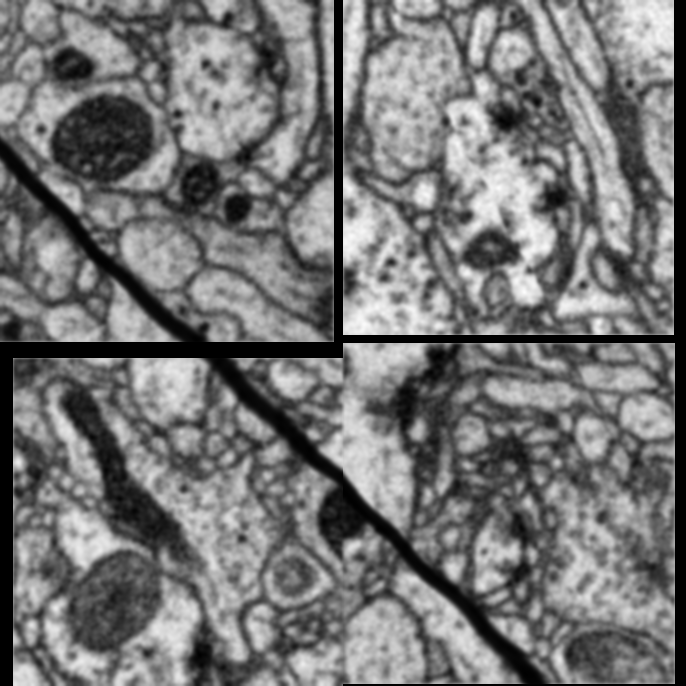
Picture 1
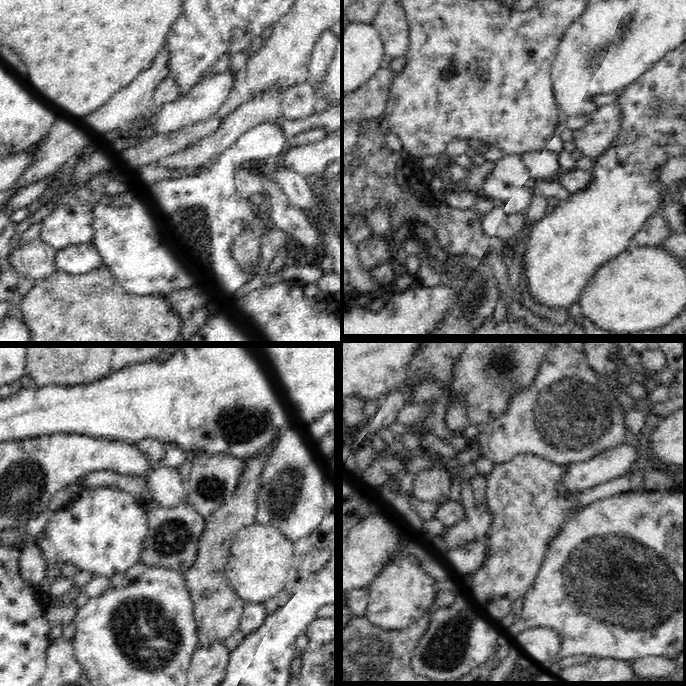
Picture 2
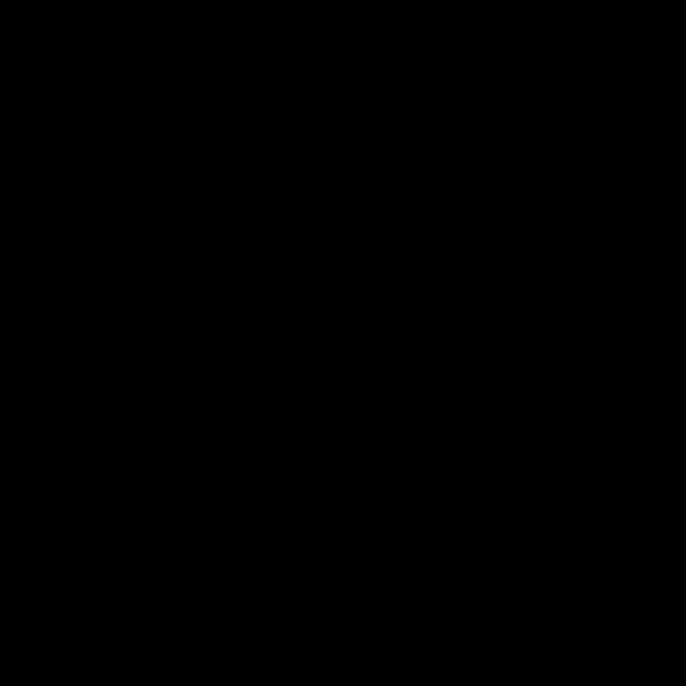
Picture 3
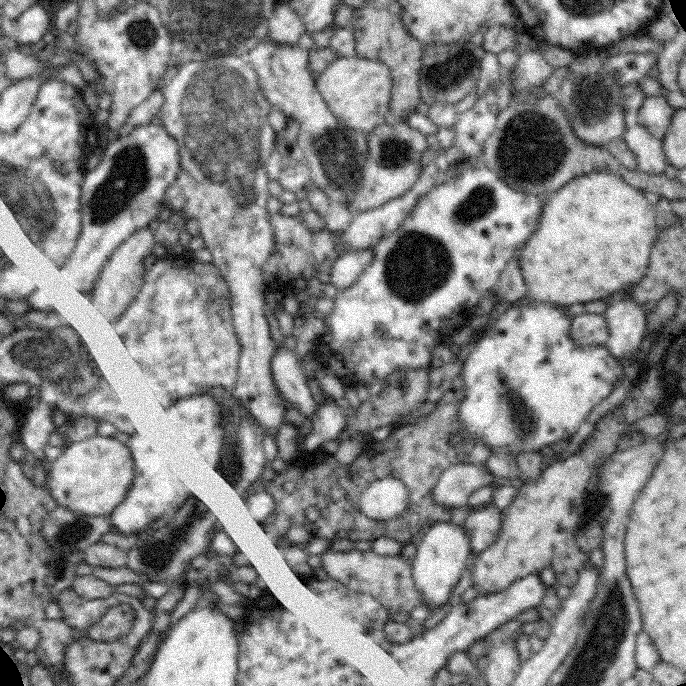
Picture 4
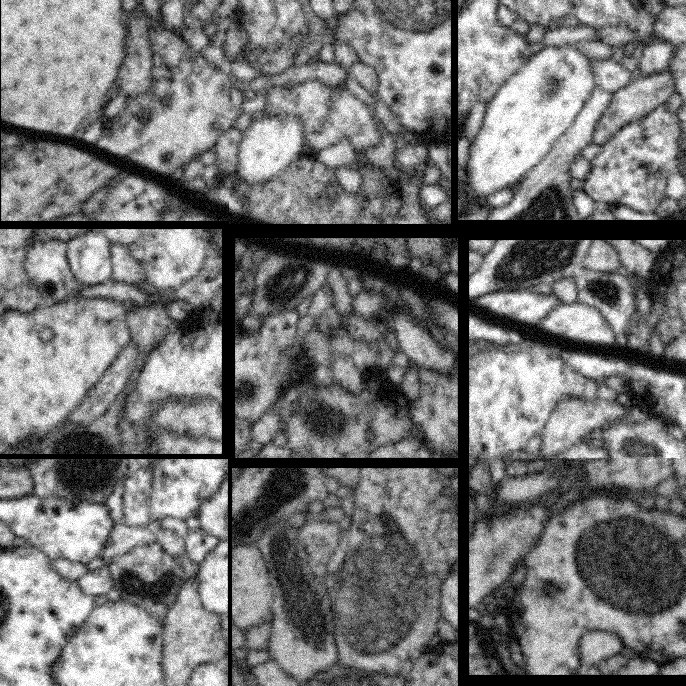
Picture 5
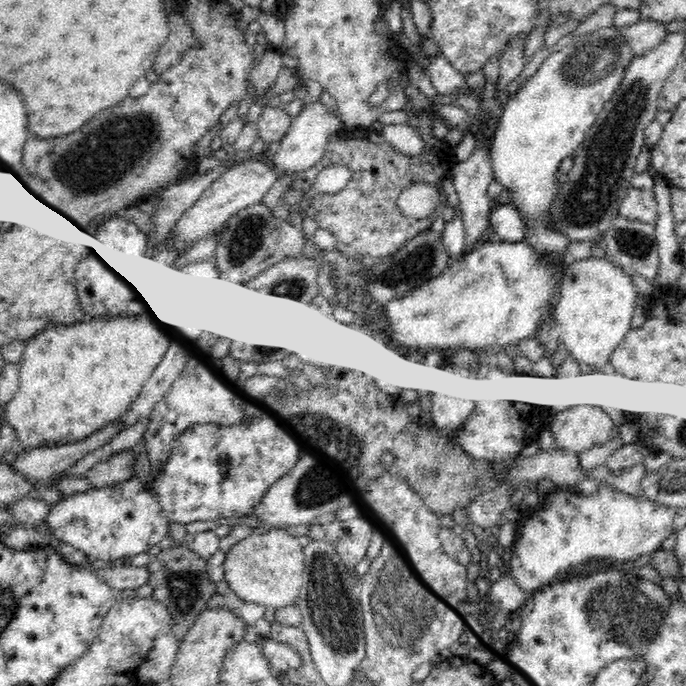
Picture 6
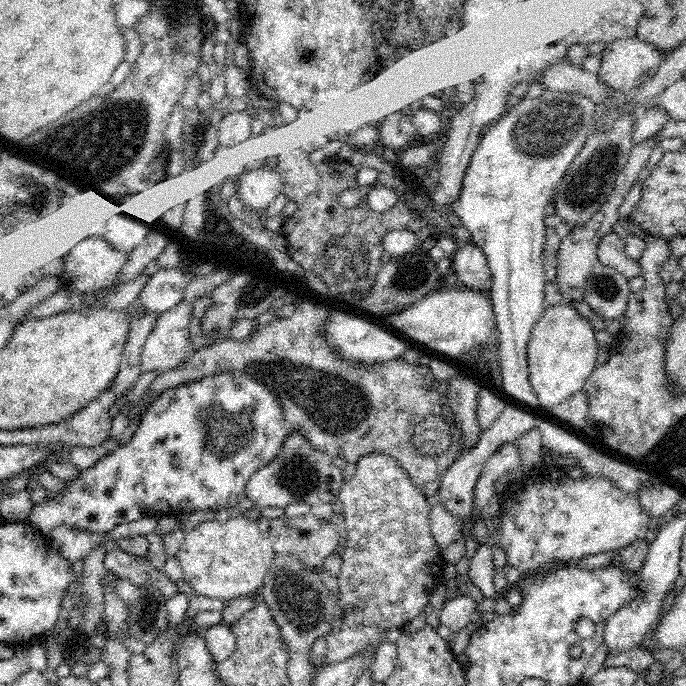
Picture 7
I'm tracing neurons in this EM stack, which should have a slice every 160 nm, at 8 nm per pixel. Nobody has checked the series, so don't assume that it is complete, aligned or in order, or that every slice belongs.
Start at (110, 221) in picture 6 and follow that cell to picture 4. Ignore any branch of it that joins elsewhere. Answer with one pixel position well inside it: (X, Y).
(590, 328)

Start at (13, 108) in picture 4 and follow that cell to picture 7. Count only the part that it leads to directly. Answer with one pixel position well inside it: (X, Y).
(625, 631)

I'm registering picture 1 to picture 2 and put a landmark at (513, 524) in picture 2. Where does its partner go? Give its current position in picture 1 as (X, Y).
(194, 511)

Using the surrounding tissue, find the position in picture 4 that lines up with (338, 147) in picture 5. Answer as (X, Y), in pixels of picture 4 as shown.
(385, 553)

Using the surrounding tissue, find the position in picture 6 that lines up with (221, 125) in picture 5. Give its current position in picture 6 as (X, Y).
(265, 98)

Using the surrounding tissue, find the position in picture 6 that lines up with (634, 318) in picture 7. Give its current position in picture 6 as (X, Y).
(664, 274)

